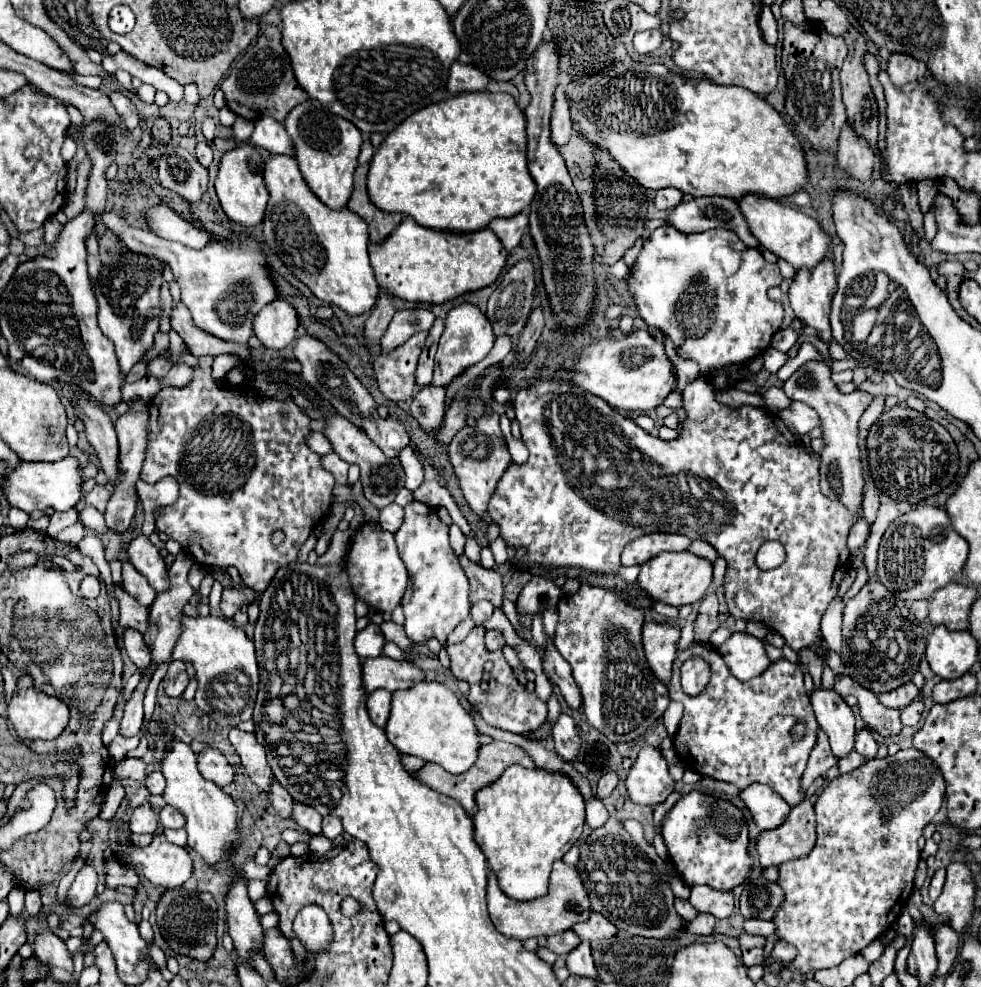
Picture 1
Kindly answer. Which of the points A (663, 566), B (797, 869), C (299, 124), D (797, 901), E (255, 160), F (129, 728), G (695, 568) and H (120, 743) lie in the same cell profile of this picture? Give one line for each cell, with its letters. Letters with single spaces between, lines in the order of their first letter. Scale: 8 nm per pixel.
A G
B D
C
E
F
H

